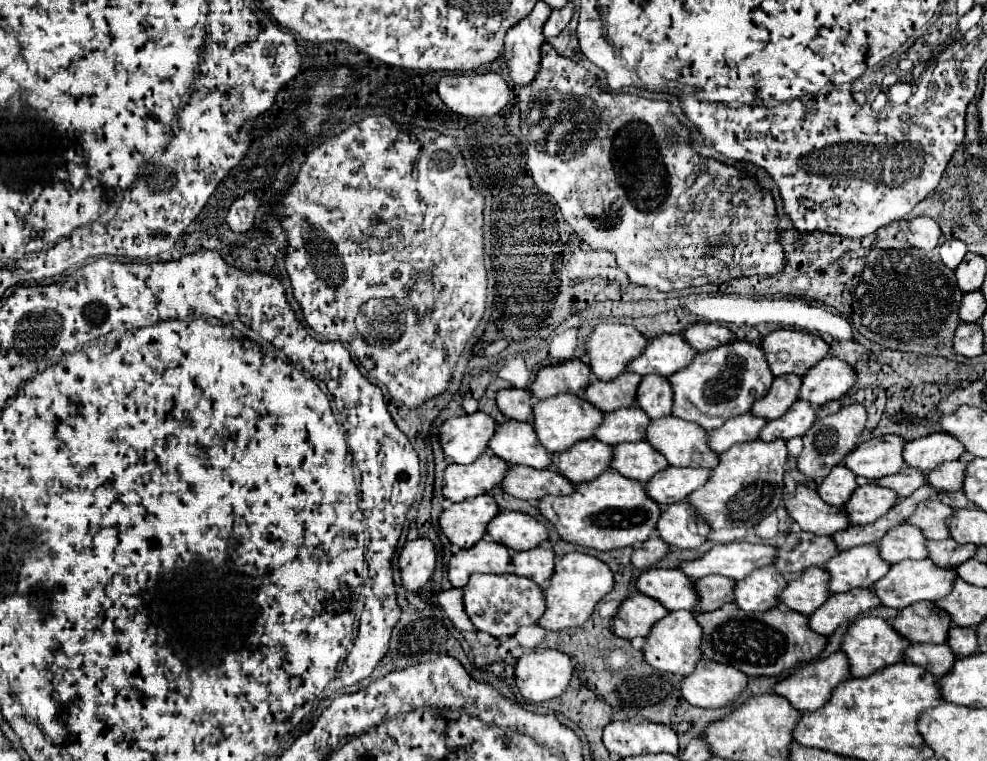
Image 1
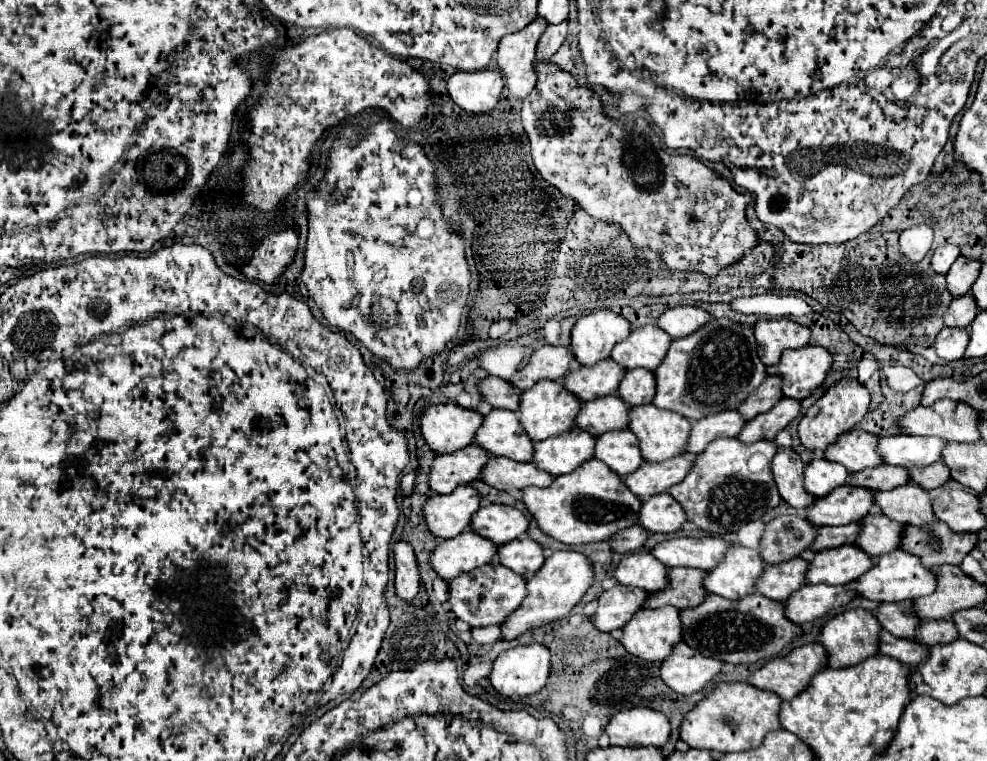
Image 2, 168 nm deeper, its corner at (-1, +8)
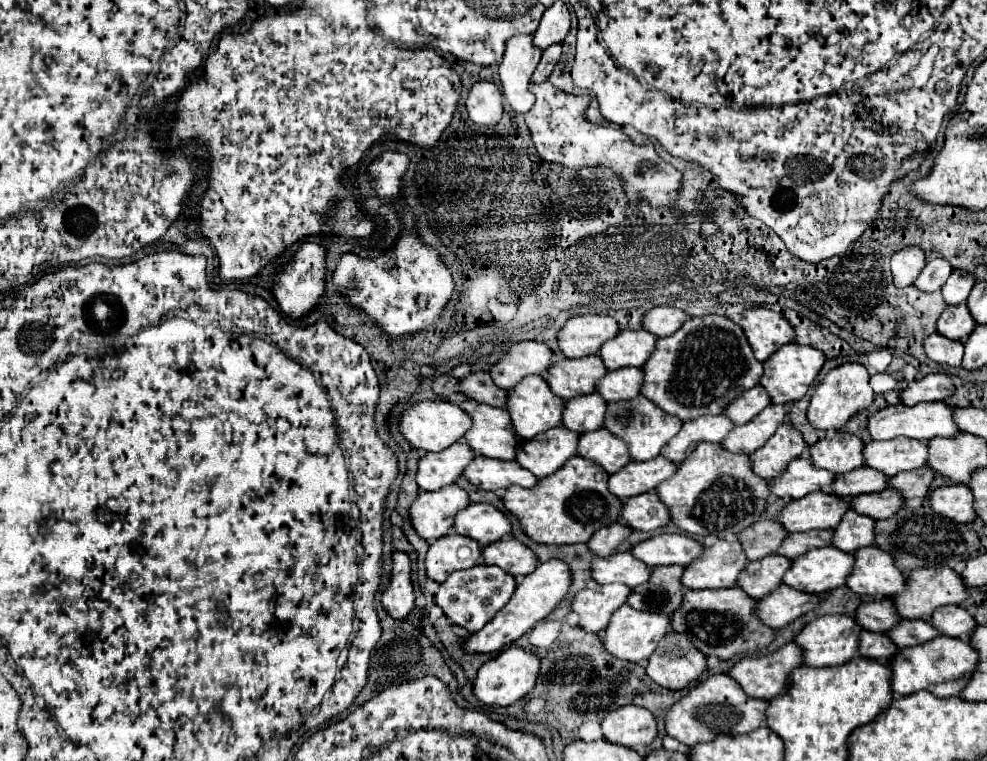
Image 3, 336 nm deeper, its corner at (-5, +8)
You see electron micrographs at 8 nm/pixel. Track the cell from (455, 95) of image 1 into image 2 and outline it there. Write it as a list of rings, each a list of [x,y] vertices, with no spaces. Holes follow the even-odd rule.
[[[458,71],[448,79],[448,95],[468,113],[488,113],[496,107],[504,79],[498,71]]]

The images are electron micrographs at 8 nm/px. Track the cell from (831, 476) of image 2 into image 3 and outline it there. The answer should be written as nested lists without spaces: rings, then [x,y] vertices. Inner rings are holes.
[[[800,457],[788,465],[782,477],[770,481],[770,489],[778,497],[790,495],[794,499],[800,499],[812,491],[830,491],[834,479],[836,475],[832,475],[832,471],[816,469],[812,467],[810,459]]]

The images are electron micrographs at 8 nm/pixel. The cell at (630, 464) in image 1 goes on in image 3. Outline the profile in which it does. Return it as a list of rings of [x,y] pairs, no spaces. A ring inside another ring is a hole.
[[[604,427],[580,435],[578,455],[602,465],[610,475],[632,461],[632,457],[628,455],[628,445],[622,439],[616,439],[616,435],[612,435]]]

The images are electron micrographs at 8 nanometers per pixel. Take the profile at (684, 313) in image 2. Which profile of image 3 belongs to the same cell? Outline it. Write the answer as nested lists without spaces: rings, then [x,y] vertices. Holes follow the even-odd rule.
[[[662,305],[662,307],[650,309],[644,315],[642,329],[652,331],[658,337],[668,337],[668,335],[674,335],[678,331],[678,327],[684,325],[686,319],[690,319],[690,315],[686,315],[682,309]]]

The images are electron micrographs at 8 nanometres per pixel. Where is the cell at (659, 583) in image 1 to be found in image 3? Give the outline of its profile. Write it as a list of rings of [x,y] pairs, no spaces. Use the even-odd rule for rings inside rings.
[[[614,553],[608,559],[596,557],[592,561],[592,579],[600,585],[624,583],[634,589],[640,583],[646,583],[648,575],[652,575],[652,567],[640,563],[640,559],[632,557],[632,553]]]

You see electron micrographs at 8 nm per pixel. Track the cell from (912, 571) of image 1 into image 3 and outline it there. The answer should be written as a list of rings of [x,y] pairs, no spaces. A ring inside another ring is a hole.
[[[872,545],[854,553],[856,565],[846,585],[858,595],[892,597],[908,589],[908,577],[898,571],[896,561],[884,549]]]

